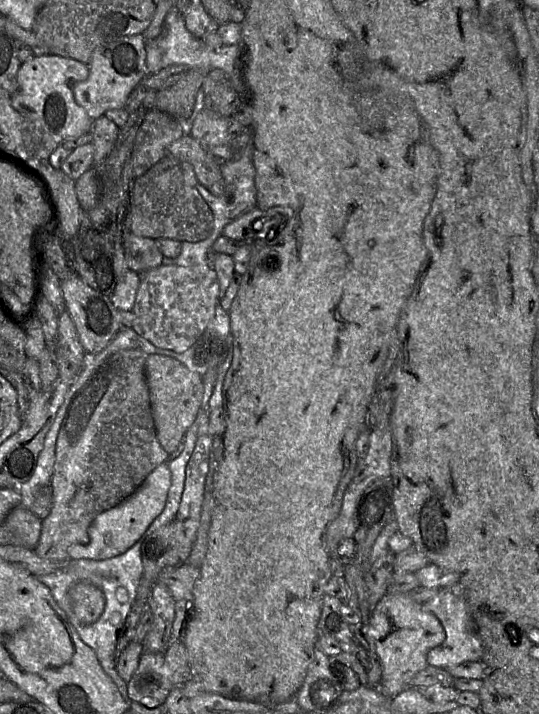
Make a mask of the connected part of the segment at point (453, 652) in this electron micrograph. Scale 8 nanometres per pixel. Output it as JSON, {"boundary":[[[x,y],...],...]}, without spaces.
{"boundary":[[[459,582],[440,589],[434,598],[422,604],[422,609],[439,619],[446,634],[445,641],[428,652],[429,665],[448,668],[469,661],[481,661],[484,651],[483,644],[469,610],[465,590]]]}

